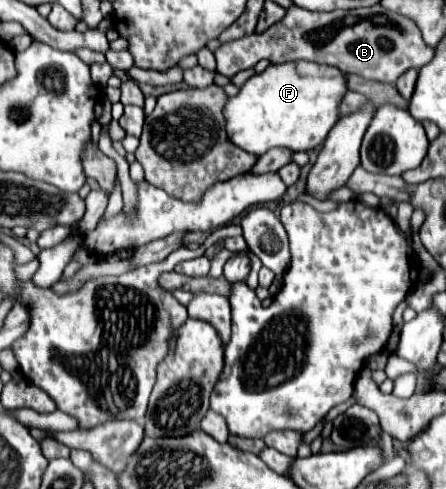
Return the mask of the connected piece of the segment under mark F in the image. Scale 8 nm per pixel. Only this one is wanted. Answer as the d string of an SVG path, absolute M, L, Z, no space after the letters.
M308 60L270 64L264 72L254 74L240 90L238 96L230 98L226 104L226 132L228 138L242 150L262 156L266 150L276 146L286 146L294 152L312 150L322 144L340 118L340 102L348 92L348 74L326 64L316 64Z

